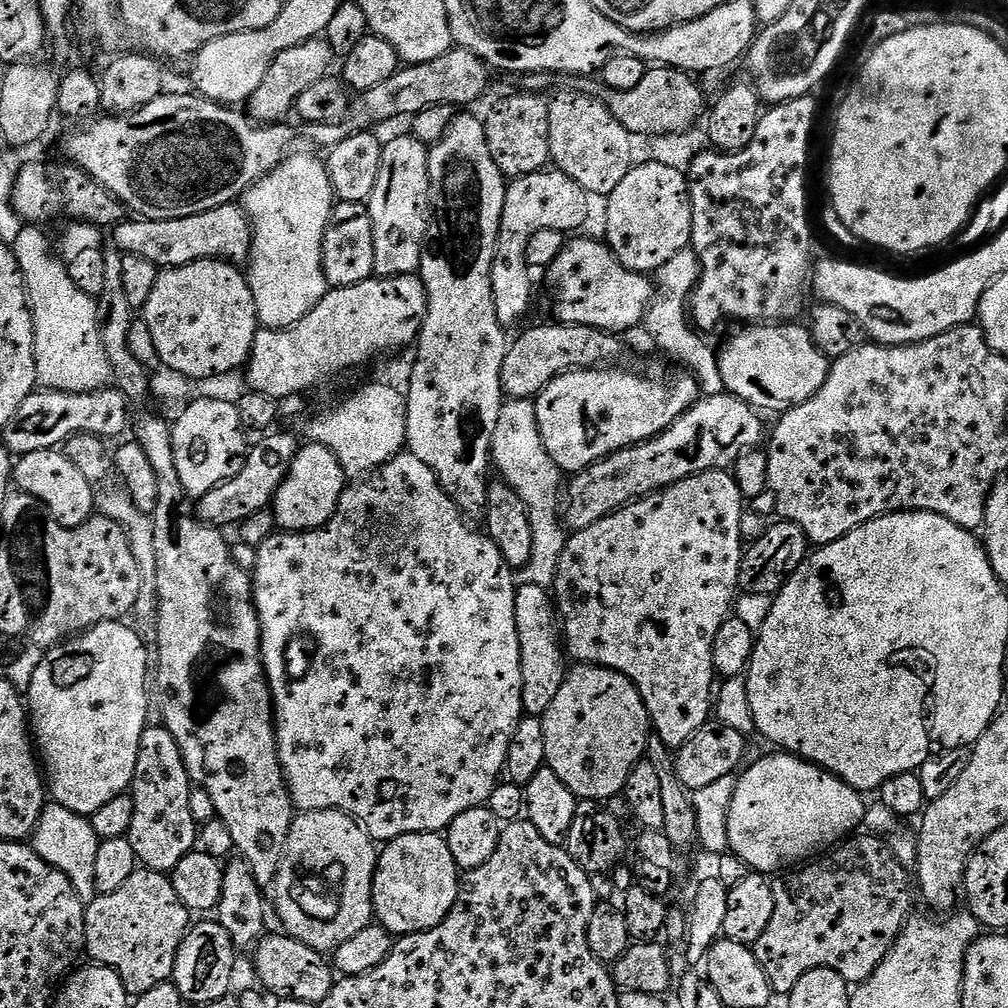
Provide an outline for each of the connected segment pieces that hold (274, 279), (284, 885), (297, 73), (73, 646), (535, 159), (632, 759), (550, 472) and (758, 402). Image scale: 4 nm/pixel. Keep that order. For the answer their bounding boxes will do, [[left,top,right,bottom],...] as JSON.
[[242,154,334,328],[270,812,374,954],[246,38,334,126],[26,620,146,818],[484,94,552,178],[542,666,650,802],[490,399,566,589],[718,322,830,414]]

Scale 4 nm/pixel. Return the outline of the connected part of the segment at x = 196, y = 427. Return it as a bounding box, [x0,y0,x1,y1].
[171,398,246,498]

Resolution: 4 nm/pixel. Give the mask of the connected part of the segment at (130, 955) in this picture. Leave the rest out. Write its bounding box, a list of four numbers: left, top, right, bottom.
[82,870,190,994]

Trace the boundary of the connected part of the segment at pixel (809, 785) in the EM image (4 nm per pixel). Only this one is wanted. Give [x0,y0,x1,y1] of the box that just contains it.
[728,755,868,874]

